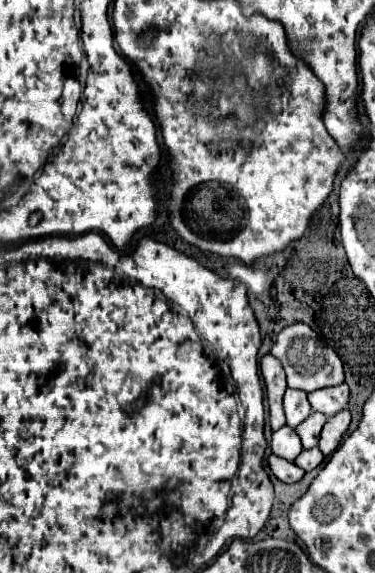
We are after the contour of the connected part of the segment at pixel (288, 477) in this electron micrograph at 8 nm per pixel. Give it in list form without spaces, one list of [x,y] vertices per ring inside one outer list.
[[[269,455],[269,457],[267,457],[267,465],[269,465],[271,473],[273,473],[279,481],[283,481],[283,483],[295,483],[295,481],[299,481],[299,479],[305,475],[305,471],[299,469],[293,461],[281,459],[281,457],[277,457],[277,455]]]

